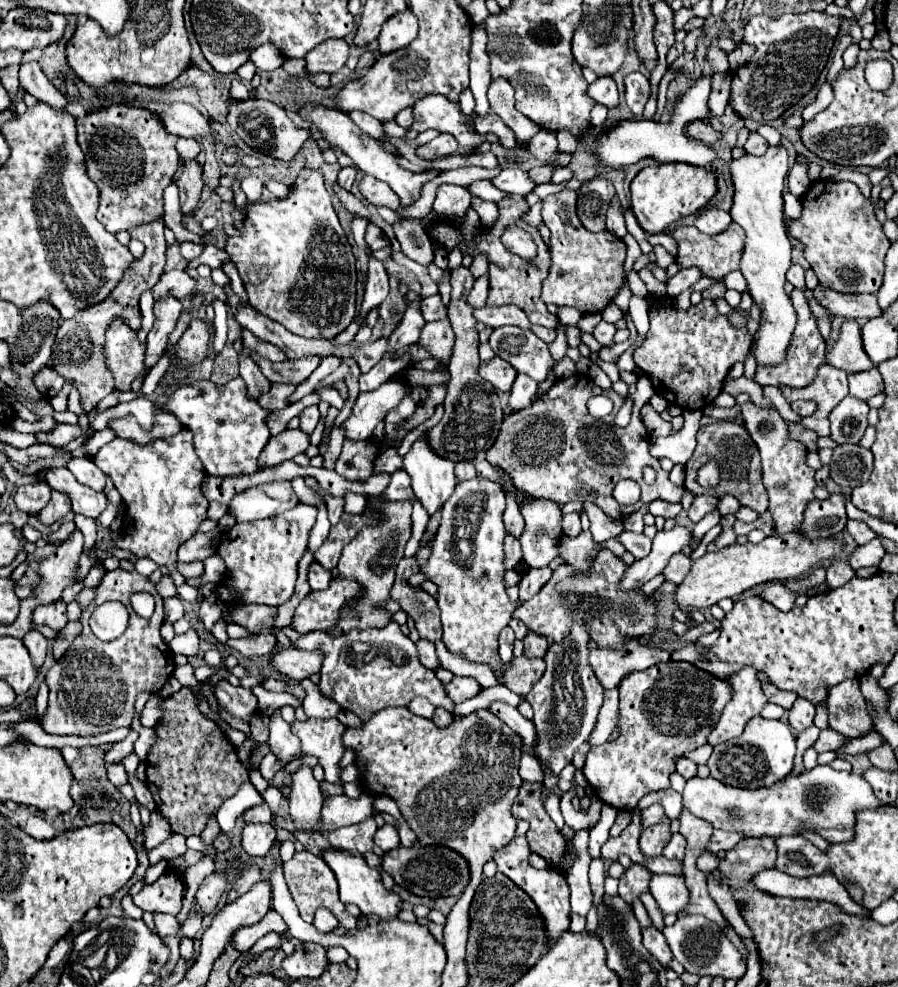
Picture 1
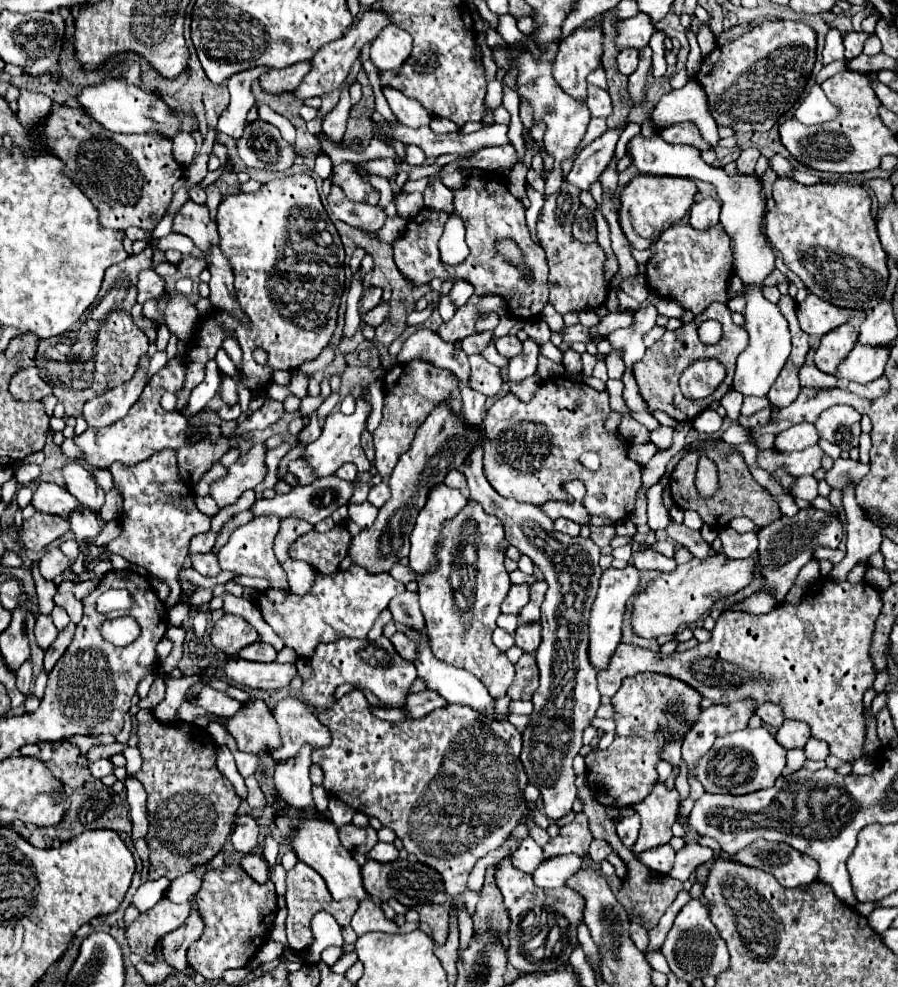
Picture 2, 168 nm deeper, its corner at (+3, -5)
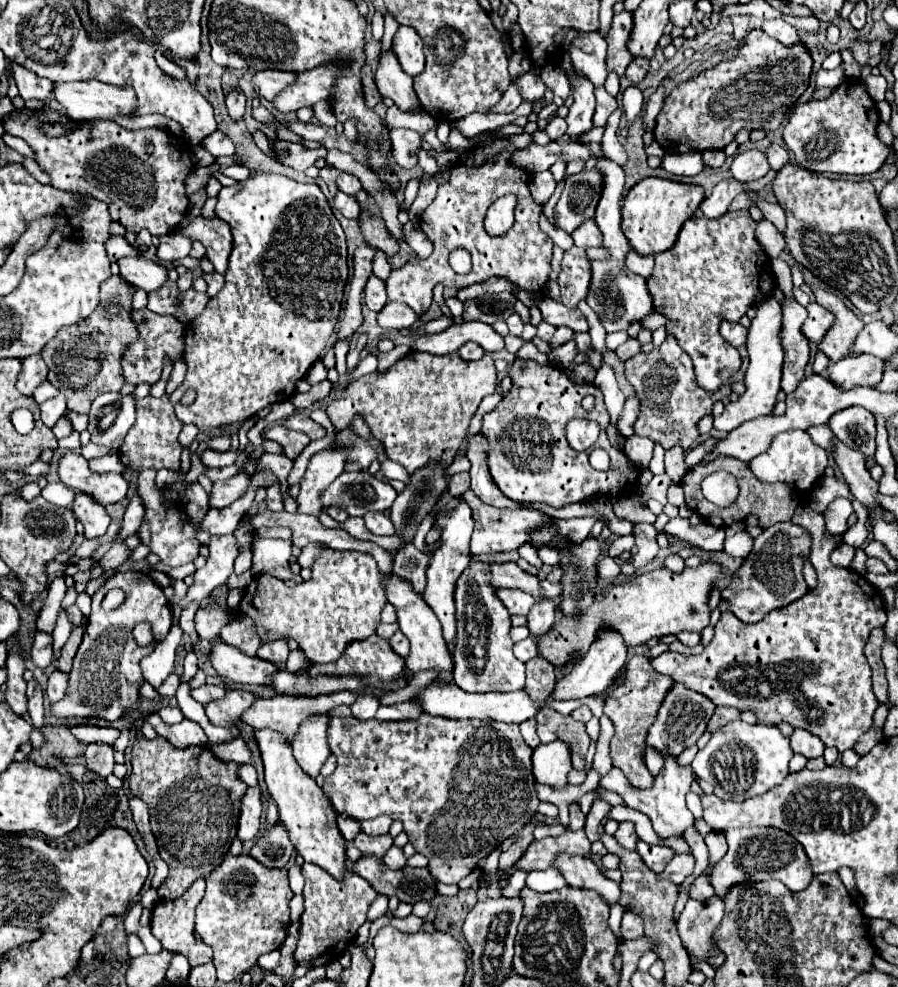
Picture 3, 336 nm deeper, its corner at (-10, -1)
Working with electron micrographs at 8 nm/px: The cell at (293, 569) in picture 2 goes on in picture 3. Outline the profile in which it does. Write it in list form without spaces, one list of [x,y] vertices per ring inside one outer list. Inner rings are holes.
[[[260,539],[252,545],[252,575],[268,573],[284,581],[300,583],[302,577],[290,569],[292,541],[290,539]]]

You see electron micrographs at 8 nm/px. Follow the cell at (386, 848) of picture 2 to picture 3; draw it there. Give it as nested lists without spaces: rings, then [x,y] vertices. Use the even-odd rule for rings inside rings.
[[[392,845],[386,855],[384,855],[384,863],[390,867],[390,869],[402,869],[406,865],[406,855],[402,851],[402,847],[396,847]]]

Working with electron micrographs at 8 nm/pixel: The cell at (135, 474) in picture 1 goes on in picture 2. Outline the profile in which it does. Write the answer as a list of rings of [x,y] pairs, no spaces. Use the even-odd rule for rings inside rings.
[[[173,449],[155,453],[153,457],[149,457],[149,461],[143,461],[135,467],[125,467],[121,463],[111,465],[109,471],[113,473],[113,483],[123,491],[125,507],[121,517],[123,531],[115,541],[107,545],[107,549],[115,555],[121,555],[129,563],[141,565],[149,573],[159,575],[170,587],[170,594],[164,602],[169,611],[181,593],[177,575],[187,557],[189,541],[197,533],[211,529],[211,517],[203,515],[195,507],[195,493],[191,491],[191,487],[181,483]]]

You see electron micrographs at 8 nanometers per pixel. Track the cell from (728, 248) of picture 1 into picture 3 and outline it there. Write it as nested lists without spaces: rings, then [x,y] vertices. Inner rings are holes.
[[[748,209],[728,211],[718,219],[692,217],[682,225],[676,243],[668,251],[654,255],[656,267],[652,277],[648,279],[648,291],[652,295],[654,309],[670,319],[670,323],[666,325],[668,333],[674,335],[682,345],[682,349],[686,349],[686,353],[692,357],[696,381],[708,393],[716,393],[724,383],[730,381],[730,377],[742,365],[740,353],[730,343],[726,343],[718,333],[720,319],[724,317],[728,321],[738,321],[742,315],[746,315],[748,307],[764,299],[764,293],[760,289],[760,279],[770,259],[766,257],[760,243],[756,241],[754,231],[756,231],[756,221],[750,217]]]

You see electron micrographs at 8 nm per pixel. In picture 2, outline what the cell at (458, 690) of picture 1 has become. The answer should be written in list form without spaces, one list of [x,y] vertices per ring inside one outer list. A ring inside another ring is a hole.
[[[421,691],[421,693],[409,693],[405,699],[405,705],[401,707],[407,717],[411,719],[421,719],[427,713],[445,707],[447,701],[441,701],[441,697],[437,697],[437,693],[429,693],[429,691]]]

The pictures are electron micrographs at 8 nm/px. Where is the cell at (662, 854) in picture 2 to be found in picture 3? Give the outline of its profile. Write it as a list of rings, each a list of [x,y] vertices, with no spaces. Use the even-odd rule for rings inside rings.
[[[638,841],[636,851],[640,853],[640,857],[644,859],[644,863],[654,869],[656,873],[662,873],[662,869],[668,865],[668,861],[676,855],[674,849],[666,847],[666,845],[648,845],[644,841]]]

